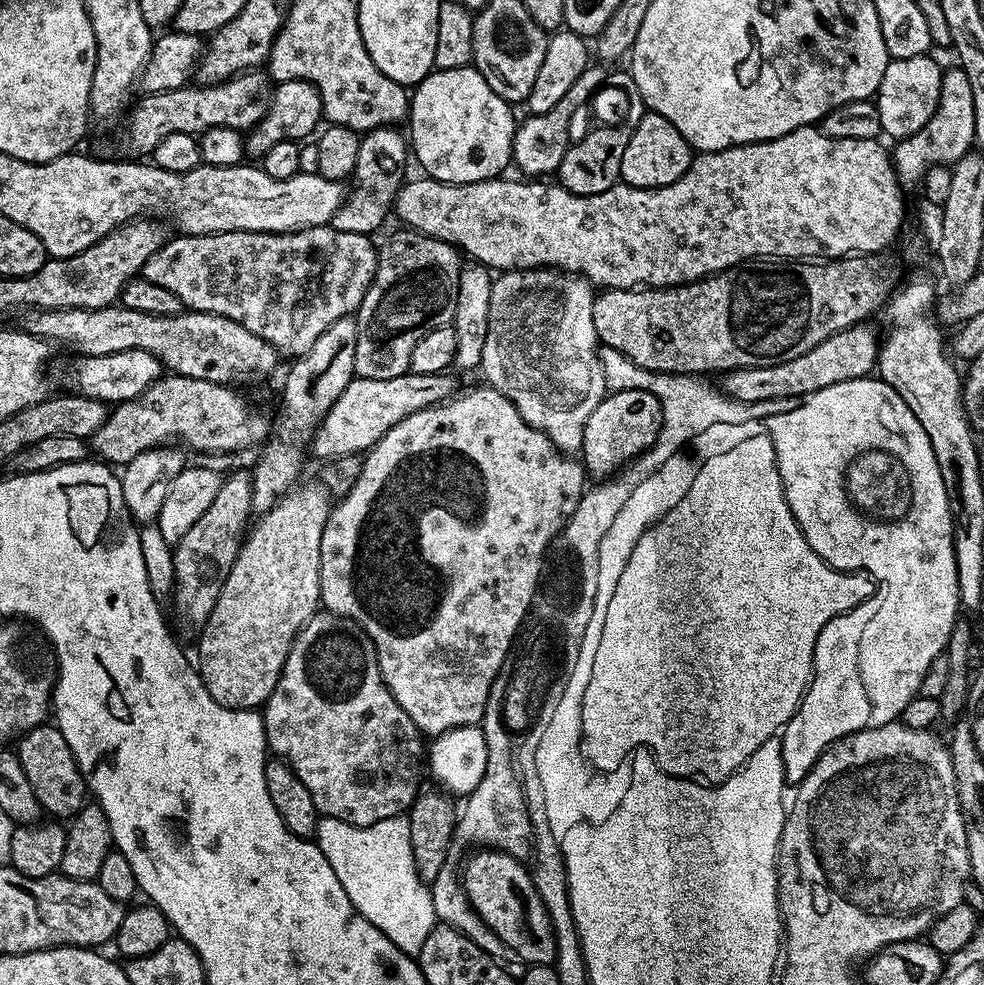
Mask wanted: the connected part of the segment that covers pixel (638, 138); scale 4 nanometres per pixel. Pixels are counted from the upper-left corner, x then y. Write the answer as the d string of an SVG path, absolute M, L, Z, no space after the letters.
M645 111L644 117L636 124L636 129L631 129L628 145L622 154L622 166L620 167L620 180L631 188L665 188L667 184L673 184L686 169L692 167L694 149L674 130L674 126L666 118L662 118L656 112Z

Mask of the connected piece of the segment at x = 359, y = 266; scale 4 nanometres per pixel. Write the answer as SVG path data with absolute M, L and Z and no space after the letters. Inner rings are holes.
M331 226L299 228L297 232L215 232L209 236L186 236L180 234L175 238L177 240L169 239L164 243L144 263L142 269L143 279L154 282L158 286L166 286L166 290L170 290L170 294L178 297L185 309L193 312L218 314L219 316L230 318L242 326L246 326L246 330L250 330L250 334L258 334L258 338L270 342L275 346L277 352L288 358L306 354L306 350L310 350L310 346L314 346L314 341L318 338L318 334L322 334L322 330L326 330L326 326L334 326L334 322L338 322L338 318L353 315L359 309L362 298L366 298L366 290L372 285L372 279L376 277L377 245L375 243L372 245L368 236L350 234Z

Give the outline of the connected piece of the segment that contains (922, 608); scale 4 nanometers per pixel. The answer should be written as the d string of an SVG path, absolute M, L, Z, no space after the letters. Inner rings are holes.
M871 375L857 380L838 382L834 386L826 386L822 390L811 392L801 399L798 406L794 406L794 410L786 410L782 414L768 417L766 431L774 442L776 465L780 471L780 487L806 542L810 542L811 549L834 569L840 566L864 566L865 569L870 568L872 572L880 572L880 578L890 582L890 590L883 588L878 596L869 595L867 599L847 612L849 616L852 616L852 620L856 620L852 628L860 628L860 636L828 638L824 640L824 648L817 648L817 646L814 648L812 679L808 681L808 687L804 690L800 705L796 708L796 713L788 719L787 724L791 728L852 728L855 732L868 728L868 704L860 688L860 680L854 680L854 664L858 654L860 661L864 664L864 684L868 684L868 692L872 692L872 704L876 704L876 720L880 720L883 724L899 721L902 710L906 710L906 702L913 700L919 693L922 678L926 678L926 670L930 670L930 662L934 662L934 658L945 655L952 627L955 626L958 613L961 611L958 598L958 574L952 545L952 512L948 509L948 495L946 486L942 482L942 470L938 470L938 458L934 458L934 446L930 446L930 438L926 438L926 430L922 430L910 406L902 402L898 390L891 388L886 381L873 378Z

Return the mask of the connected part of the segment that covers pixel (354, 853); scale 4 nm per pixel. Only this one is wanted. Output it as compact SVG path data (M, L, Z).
M407 815L391 816L365 828L326 816L318 822L314 842L320 847L322 854L326 854L326 862L330 862L334 874L338 874L338 882L342 882L342 890L346 890L356 910L371 924L378 926L378 930L382 930L382 934L386 934L386 938L390 938L390 942L394 942L398 950L413 958L419 957L422 945L426 942L426 938L430 938L438 921L434 914L429 885L420 880L415 866Z

